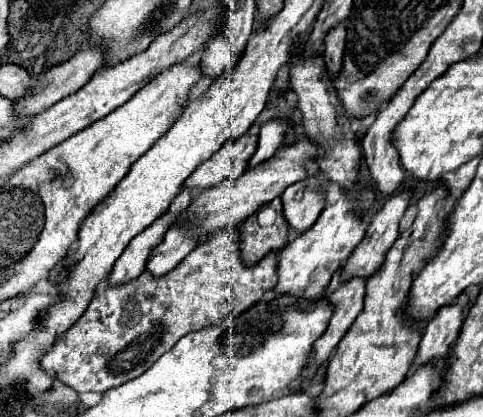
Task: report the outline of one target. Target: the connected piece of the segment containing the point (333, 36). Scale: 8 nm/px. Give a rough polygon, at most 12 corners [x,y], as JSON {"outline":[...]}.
{"outline":[[338,23],[324,37],[324,61],[340,71],[346,27]]}

